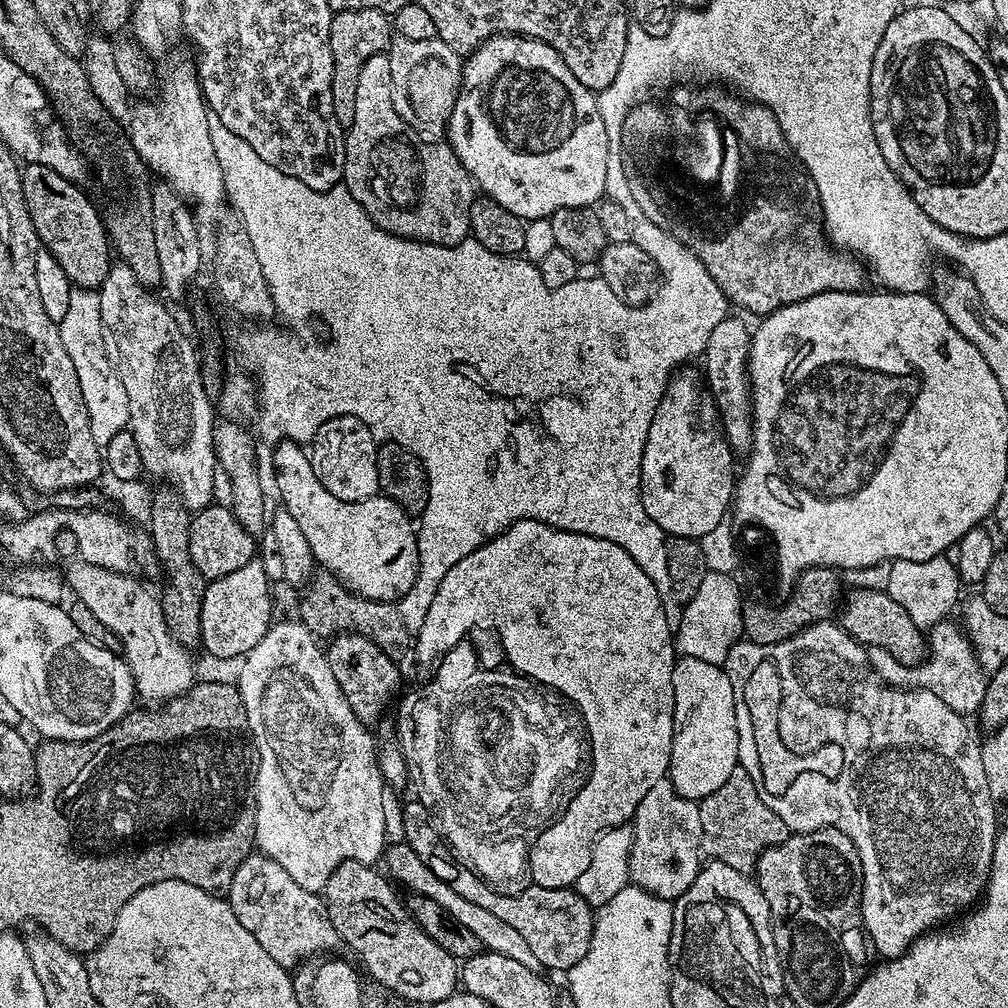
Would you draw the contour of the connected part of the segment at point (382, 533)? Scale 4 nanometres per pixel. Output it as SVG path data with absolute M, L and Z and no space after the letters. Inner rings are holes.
M281 440L272 452L272 464L276 467L276 492L280 495L283 511L298 522L306 542L310 542L312 559L325 572L333 572L351 592L357 592L367 600L387 604L398 602L414 586L418 574L418 542L413 517L402 510L389 496L377 494L362 502L342 502L330 494L312 473L309 453L295 440Z

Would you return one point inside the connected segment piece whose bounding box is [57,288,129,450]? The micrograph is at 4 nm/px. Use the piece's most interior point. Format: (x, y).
(84, 336)

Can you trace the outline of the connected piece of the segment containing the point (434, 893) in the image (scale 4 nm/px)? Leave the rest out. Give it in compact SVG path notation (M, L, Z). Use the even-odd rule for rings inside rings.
M407 842L399 843L387 845L382 857L382 864L388 867L387 875L401 889L409 888L407 890L409 893L434 898L434 902L438 902L438 906L442 906L442 910L449 912L457 922L466 926L466 930L477 935L478 940L482 942L487 951L506 954L506 958L514 958L514 962L522 962L522 966L526 966L526 970L541 971L538 957L530 951L530 945L522 939L522 934L518 934L518 930L514 930L514 926L508 925L507 922L501 922L496 915L490 914L490 910L485 910L483 906L478 906L475 902L469 902L468 899L462 898L460 891L453 885L447 884L442 878L438 878L438 874L434 874L434 870L430 870L430 866L426 866L426 862L422 862L422 858L418 858L418 854L414 854L414 850Z

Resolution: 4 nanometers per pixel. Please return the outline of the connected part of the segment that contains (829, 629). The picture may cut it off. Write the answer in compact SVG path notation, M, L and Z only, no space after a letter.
M836 622L812 624L804 632L794 638L777 644L753 644L737 642L730 650L722 665L730 678L730 686L734 686L734 702L736 703L736 721L738 722L738 754L739 767L750 774L754 786L758 790L758 798L786 822L789 833L796 831L796 788L800 788L800 780L824 778L836 785L836 796L828 804L828 796L820 796L815 790L816 800L812 800L812 808L820 808L816 812L816 824L827 828L826 821L831 820L838 830L848 828L848 836L856 836L858 858L864 871L864 895L860 897L860 918L862 927L870 941L871 947L881 952L881 957L895 958L908 951L911 943L918 936L923 936L939 929L943 920L948 920L967 900L979 901L988 887L988 875L992 872L994 858L994 842L998 831L996 820L997 801L992 799L990 786L986 782L986 770L982 766L982 744L974 733L968 729L969 721L958 715L938 694L930 694L930 690L895 688L885 684L875 669L872 668L868 649L859 644L849 632L845 632Z

